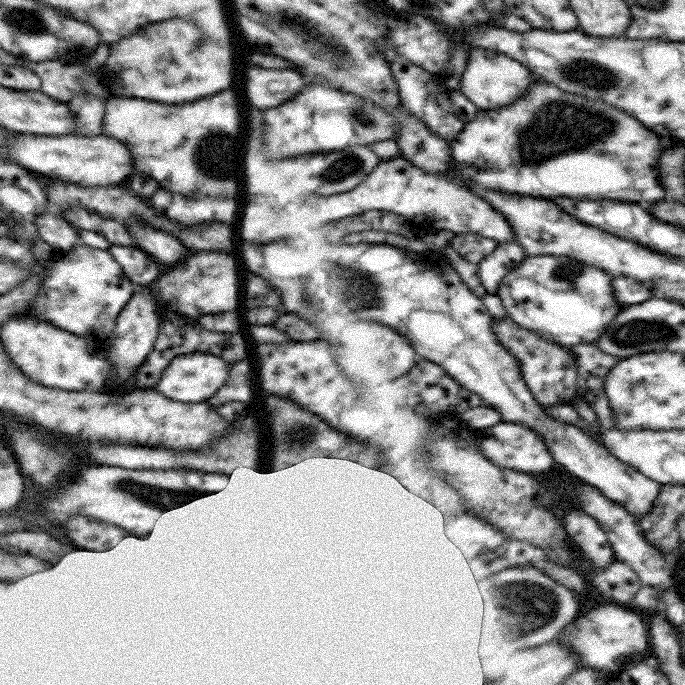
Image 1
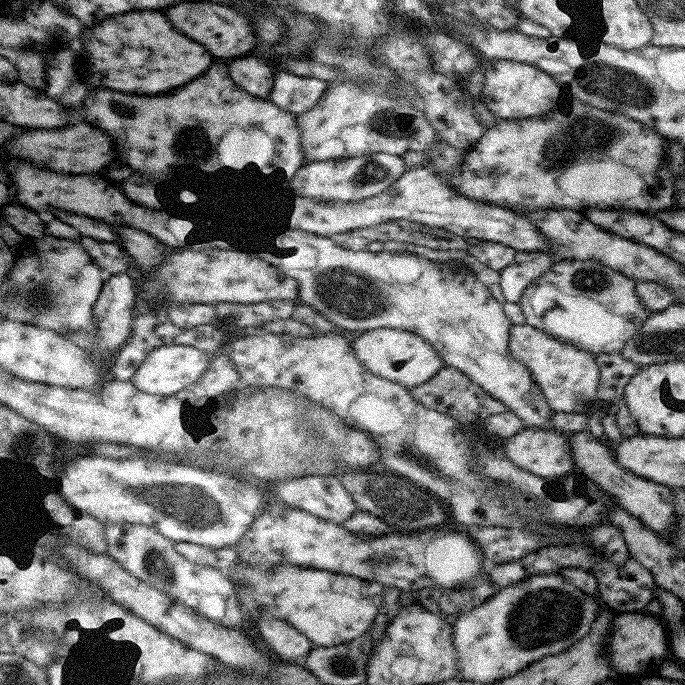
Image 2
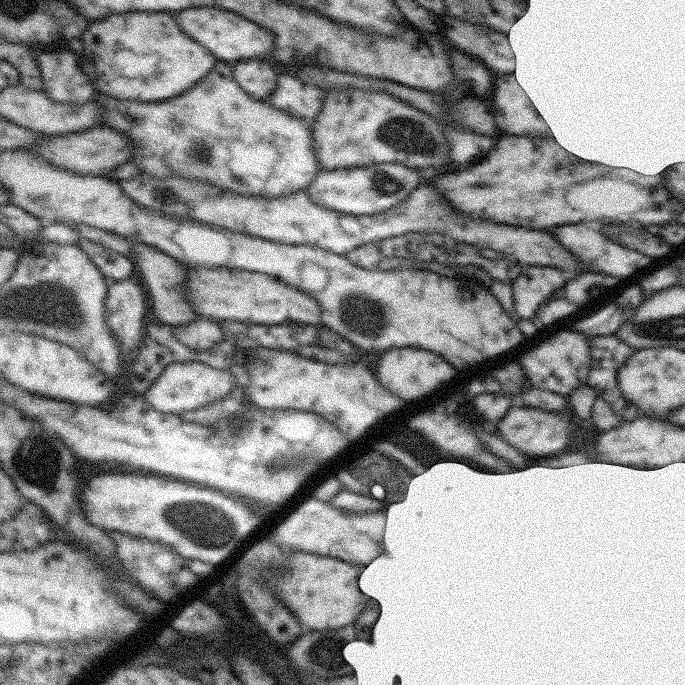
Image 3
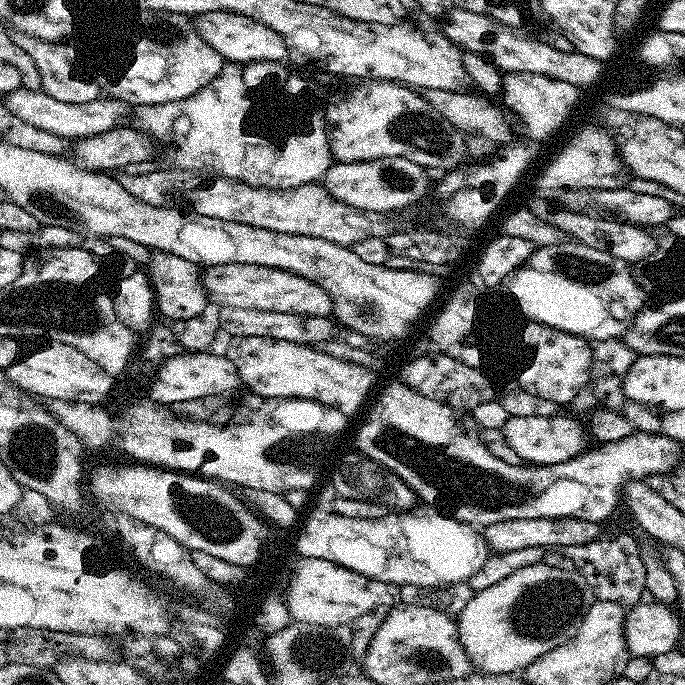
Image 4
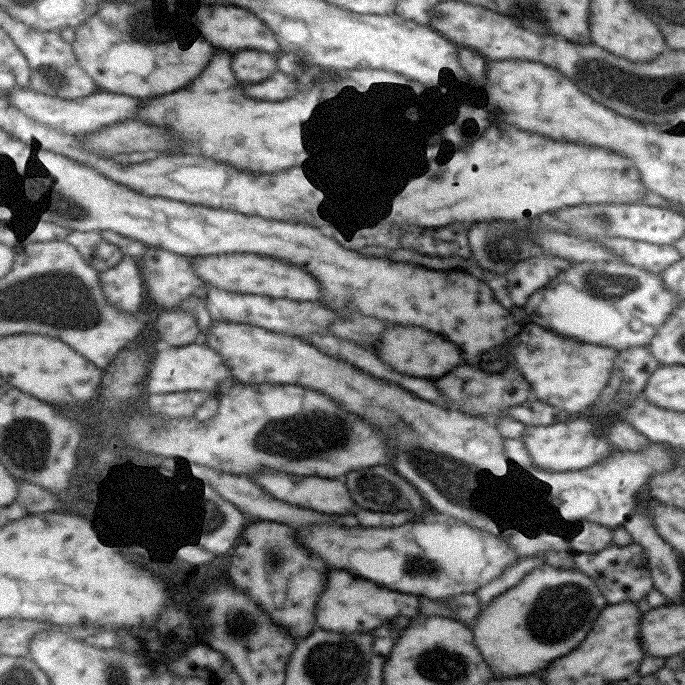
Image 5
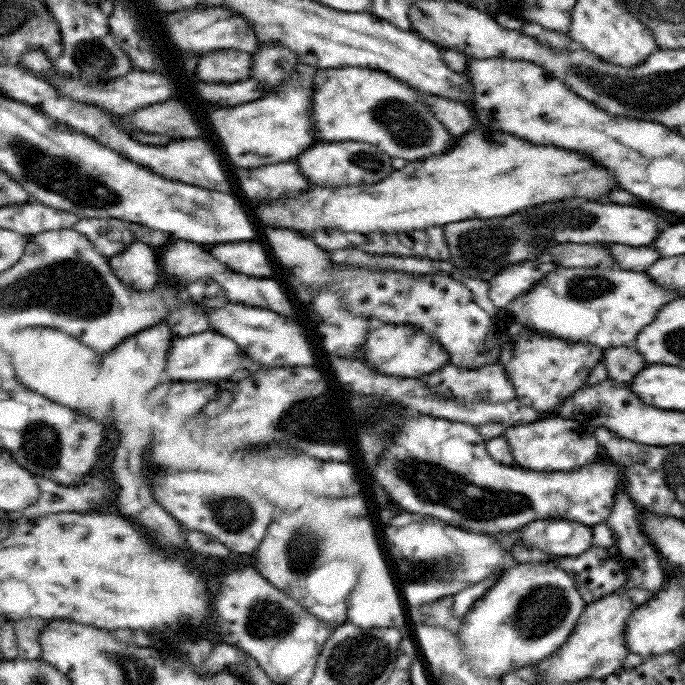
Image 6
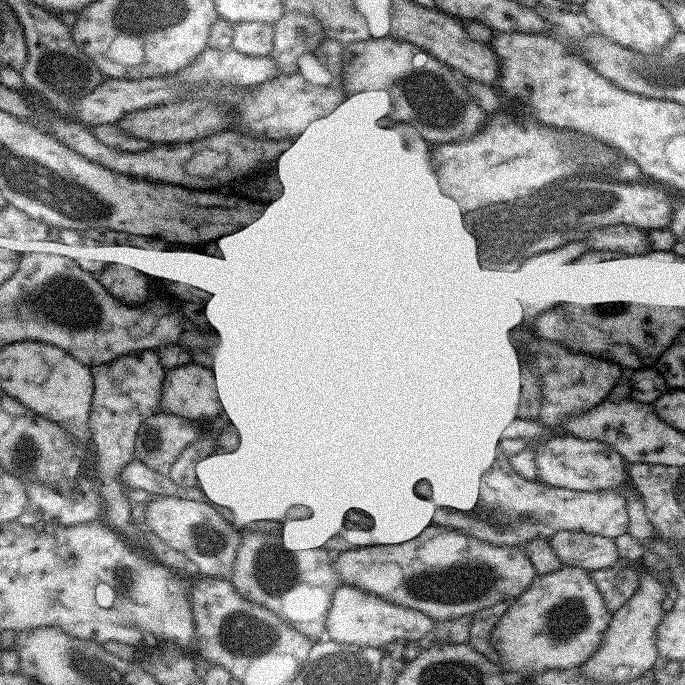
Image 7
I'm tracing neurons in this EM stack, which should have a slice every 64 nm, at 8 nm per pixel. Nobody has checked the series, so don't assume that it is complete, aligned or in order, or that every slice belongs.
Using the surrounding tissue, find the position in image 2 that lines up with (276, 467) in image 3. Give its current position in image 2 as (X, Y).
(261, 446)

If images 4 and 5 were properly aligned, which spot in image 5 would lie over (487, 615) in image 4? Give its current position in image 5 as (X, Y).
(497, 621)

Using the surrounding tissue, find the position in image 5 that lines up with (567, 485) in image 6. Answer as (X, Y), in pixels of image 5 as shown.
(588, 484)

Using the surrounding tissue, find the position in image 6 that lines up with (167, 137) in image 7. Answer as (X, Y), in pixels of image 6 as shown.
(187, 134)

